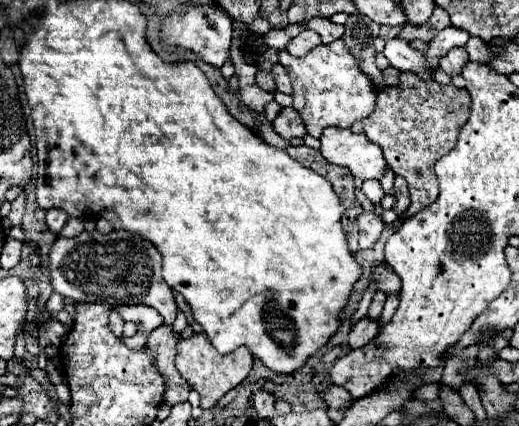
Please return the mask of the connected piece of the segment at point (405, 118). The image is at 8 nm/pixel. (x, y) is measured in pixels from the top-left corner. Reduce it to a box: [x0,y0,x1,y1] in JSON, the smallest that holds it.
[364,71,470,217]

